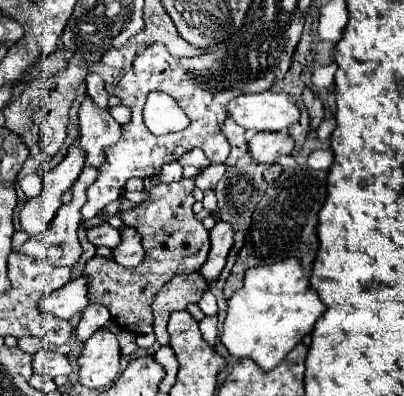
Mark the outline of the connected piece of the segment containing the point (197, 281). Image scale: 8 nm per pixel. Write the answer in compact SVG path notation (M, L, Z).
M200 272L174 276L164 288L156 294L152 302L154 310L154 334L158 344L168 344L170 336L166 330L168 318L174 310L186 310L186 304L198 302L208 290L208 280Z

